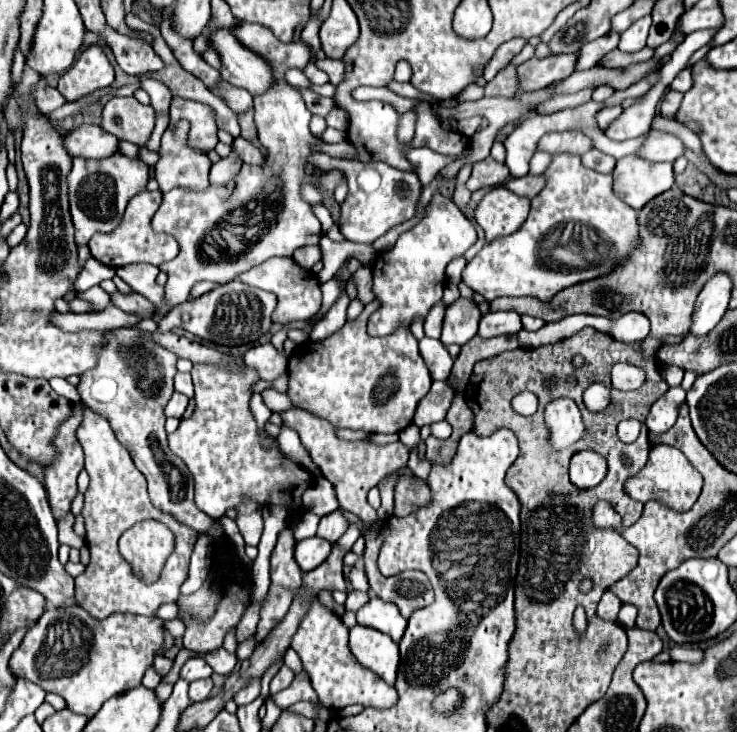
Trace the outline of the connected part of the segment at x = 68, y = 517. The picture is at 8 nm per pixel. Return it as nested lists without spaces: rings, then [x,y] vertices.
[[[66,513],[64,517],[58,519],[58,541],[60,541],[60,545],[68,545],[68,547],[74,547],[74,549],[80,549],[84,545],[84,539],[78,537],[72,531],[72,525],[74,525],[74,515],[72,513]]]

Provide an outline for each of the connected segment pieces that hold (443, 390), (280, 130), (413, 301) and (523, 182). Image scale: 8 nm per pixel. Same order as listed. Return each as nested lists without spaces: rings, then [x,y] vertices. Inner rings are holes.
[[[434,381],[428,395],[418,403],[414,425],[424,427],[436,421],[442,421],[452,405],[454,389],[448,385],[448,381]]]
[[[286,83],[278,85],[278,89],[270,89],[270,93],[266,93],[266,97],[256,97],[254,99],[254,123],[256,123],[256,129],[258,129],[258,137],[260,137],[260,143],[262,147],[266,147],[268,155],[266,155],[266,161],[262,165],[242,165],[240,173],[226,185],[226,187],[216,187],[216,185],[208,185],[208,189],[204,191],[192,191],[192,189],[184,189],[184,187],[176,187],[168,193],[164,193],[164,201],[160,205],[160,209],[156,211],[156,215],[152,217],[152,229],[156,233],[168,233],[172,235],[178,245],[180,245],[180,253],[176,259],[172,259],[170,263],[164,263],[160,265],[160,271],[164,271],[168,275],[168,281],[164,285],[164,293],[166,293],[166,299],[168,303],[174,307],[174,305],[180,305],[184,303],[188,297],[190,297],[190,291],[196,283],[200,281],[214,281],[214,283],[230,283],[236,279],[236,275],[264,263],[266,259],[270,257],[292,257],[292,253],[304,245],[318,245],[320,241],[320,221],[318,217],[314,215],[312,207],[302,199],[300,195],[300,189],[304,185],[304,177],[306,177],[306,167],[308,167],[308,157],[314,153],[312,147],[316,145],[322,145],[322,141],[312,133],[310,133],[310,119],[312,119],[312,113],[306,109],[300,93],[292,87],[288,87]],[[230,209],[248,209],[250,215],[248,219],[254,221],[260,221],[264,227],[260,229],[266,229],[264,235],[254,243],[254,245],[248,245],[248,249],[244,253],[238,255],[238,261],[234,265],[226,263],[226,261],[220,261],[220,263],[214,263],[214,261],[208,261],[204,263],[202,257],[198,257],[202,252],[202,237],[207,235],[214,229],[214,225],[218,225],[218,221],[222,221],[222,217],[226,213],[230,213]]]
[[[440,193],[434,195],[432,201],[430,201],[430,207],[428,207],[426,217],[416,227],[412,227],[410,231],[402,233],[398,237],[396,245],[390,251],[380,253],[374,259],[374,263],[372,263],[372,279],[374,279],[372,293],[380,301],[380,309],[372,315],[370,333],[376,335],[376,337],[382,337],[382,335],[394,333],[400,327],[406,327],[408,329],[414,323],[416,317],[426,319],[426,315],[430,313],[430,309],[442,299],[442,291],[444,291],[444,285],[446,285],[446,265],[452,259],[464,255],[476,243],[476,239],[478,239],[476,237],[476,231],[470,225],[470,221],[462,215],[462,211],[450,199],[442,197]]]
[[[524,175],[524,177],[520,177],[520,179],[510,177],[510,179],[504,183],[504,187],[510,189],[512,193],[518,193],[520,197],[534,199],[534,197],[542,191],[542,187],[544,187],[544,177],[542,177],[542,175],[538,175],[538,177],[534,177],[534,175]]]

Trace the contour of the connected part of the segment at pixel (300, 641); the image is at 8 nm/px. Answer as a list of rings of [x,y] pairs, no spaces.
[[[312,597],[310,601],[310,609],[302,617],[290,645],[302,659],[302,667],[308,673],[320,703],[332,711],[340,711],[348,705],[364,705],[374,709],[394,707],[398,703],[396,689],[386,685],[370,669],[358,665],[352,651],[348,649],[348,627],[342,623],[342,619],[334,611],[324,607],[318,599]]]

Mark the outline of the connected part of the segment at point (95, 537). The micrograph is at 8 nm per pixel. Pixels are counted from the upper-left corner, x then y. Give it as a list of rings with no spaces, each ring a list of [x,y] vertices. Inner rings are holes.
[[[82,405],[82,423],[76,431],[78,441],[84,449],[86,471],[90,475],[90,485],[86,489],[86,503],[82,507],[82,517],[86,523],[86,543],[90,549],[90,565],[76,579],[76,601],[86,609],[94,619],[106,619],[112,613],[132,613],[144,617],[156,617],[160,605],[176,601],[180,595],[180,585],[188,577],[188,561],[192,547],[196,543],[194,533],[184,525],[178,525],[174,517],[152,507],[146,491],[146,479],[136,469],[130,453],[116,439],[108,419],[100,413],[94,413],[90,407]],[[156,519],[174,531],[176,547],[174,553],[166,559],[164,569],[156,583],[144,583],[136,577],[132,567],[118,553],[120,535],[136,525],[138,521]]]

